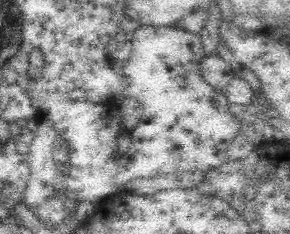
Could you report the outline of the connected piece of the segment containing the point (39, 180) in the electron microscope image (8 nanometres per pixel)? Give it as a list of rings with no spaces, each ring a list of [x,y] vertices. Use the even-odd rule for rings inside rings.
[[[40,116],[30,129],[24,132],[24,139],[23,148],[28,155],[28,168],[31,174],[27,177],[23,204],[35,210],[40,203],[65,192],[62,148],[58,131],[53,127],[53,123],[44,116]]]

